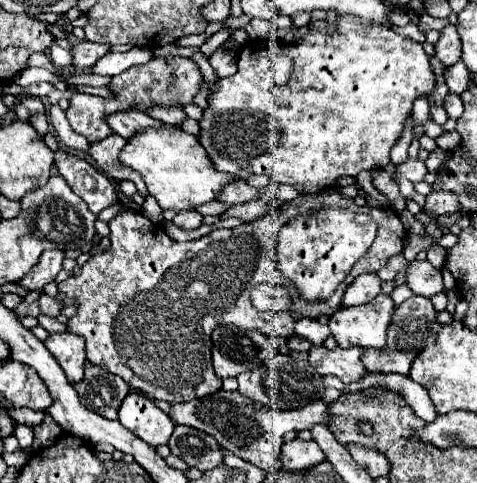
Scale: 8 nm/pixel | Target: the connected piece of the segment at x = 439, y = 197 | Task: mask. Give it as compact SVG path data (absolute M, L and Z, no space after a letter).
M439 190L439 192L431 192L427 196L427 204L425 204L425 212L427 214L453 214L459 212L459 198L453 192L447 190Z

